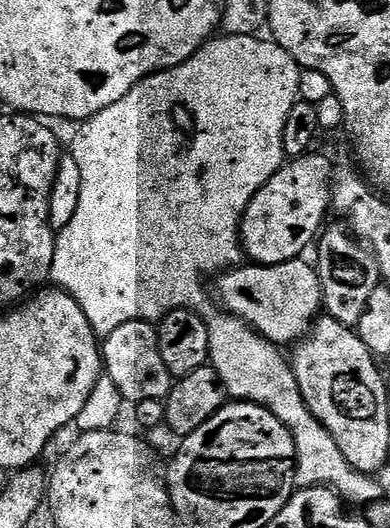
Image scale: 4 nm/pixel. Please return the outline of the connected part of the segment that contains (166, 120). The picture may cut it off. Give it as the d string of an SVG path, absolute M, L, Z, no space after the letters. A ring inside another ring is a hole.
M217 35L200 47L186 62L168 68L165 72L155 72L153 76L148 76L142 82L134 85L130 94L126 94L126 98L118 98L118 102L114 102L114 106L106 106L106 110L94 114L77 127L80 129L72 136L70 155L78 162L78 170L82 170L82 195L78 202L78 211L74 213L74 218L70 218L70 226L66 226L61 232L56 233L50 280L60 291L68 292L70 298L74 298L74 302L78 302L78 306L82 306L82 314L86 314L86 322L90 322L90 326L100 338L114 334L114 330L118 330L118 326L122 326L126 322L135 320L159 322L164 319L166 314L179 308L203 310L202 315L204 321L208 323L208 333L210 334L210 350L208 351L210 367L220 376L220 380L224 383L225 393L233 401L257 404L270 410L270 414L274 414L274 418L278 418L278 422L282 422L286 426L286 430L290 430L296 447L296 488L333 488L349 505L360 504L364 500L365 473L354 470L354 466L350 466L350 462L346 462L342 450L338 450L338 442L334 442L334 438L326 430L326 426L322 426L322 422L318 422L318 418L314 418L314 414L306 406L296 376L292 372L289 357L283 356L280 353L283 351L277 345L255 332L249 324L239 320L238 317L231 316L229 312L216 306L204 309L208 304L208 296L210 300L209 289L208 292L204 289L204 279L207 276L212 278L219 273L227 272L229 268L237 267L241 263L240 223L244 217L244 211L250 206L254 194L258 194L258 190L262 190L262 186L266 186L266 182L270 182L270 178L274 178L277 170L283 168L286 163L282 146L282 130L286 130L286 118L290 115L290 110L297 100L300 99L300 74L302 71L300 65L289 52L282 50L279 44L268 38L260 39L264 38L259 35Z

